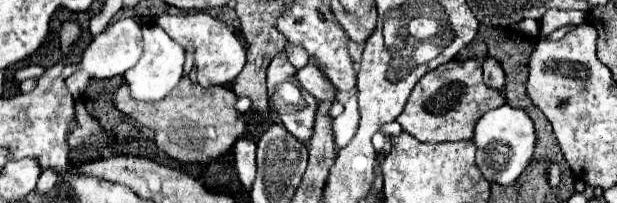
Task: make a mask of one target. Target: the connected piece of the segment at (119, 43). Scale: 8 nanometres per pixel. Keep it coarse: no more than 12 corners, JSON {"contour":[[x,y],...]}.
{"contour":[[132,18],[110,24],[66,78],[80,98],[92,78],[122,76],[142,54]]}

